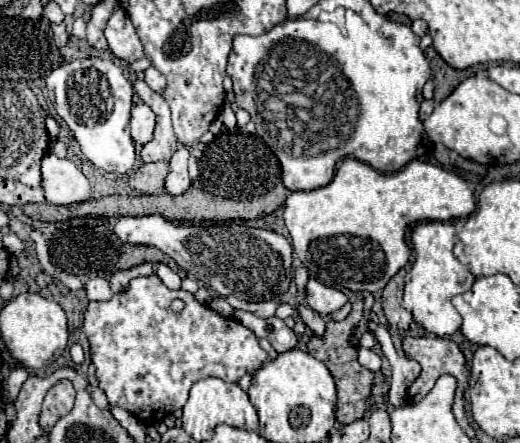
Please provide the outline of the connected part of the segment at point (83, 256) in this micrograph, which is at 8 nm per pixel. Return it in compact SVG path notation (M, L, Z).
M85 218L85 220L69 220L65 224L35 222L35 227L41 229L46 236L47 244L49 244L49 254L53 258L53 264L57 264L57 268L61 268L67 274L73 276L81 276L87 272L95 272L95 274L103 274L105 278L115 274L117 270L127 270L133 266L139 266L143 262L163 262L167 266L171 266L171 270L179 272L181 268L175 264L173 258L169 258L167 254L163 254L159 248L155 246L131 245L119 242L119 238L115 238L115 234L111 232L115 225L115 221L111 218L105 220L93 220L93 218Z

